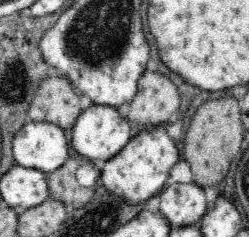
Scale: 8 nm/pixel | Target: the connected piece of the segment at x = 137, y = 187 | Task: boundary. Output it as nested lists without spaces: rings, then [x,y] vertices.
[[[159,124],[149,126],[147,130],[134,132],[125,148],[111,160],[107,160],[102,171],[98,171],[100,174],[98,183],[102,183],[108,192],[133,206],[165,190],[171,169],[179,159],[177,145],[169,138],[166,127],[167,124]]]

